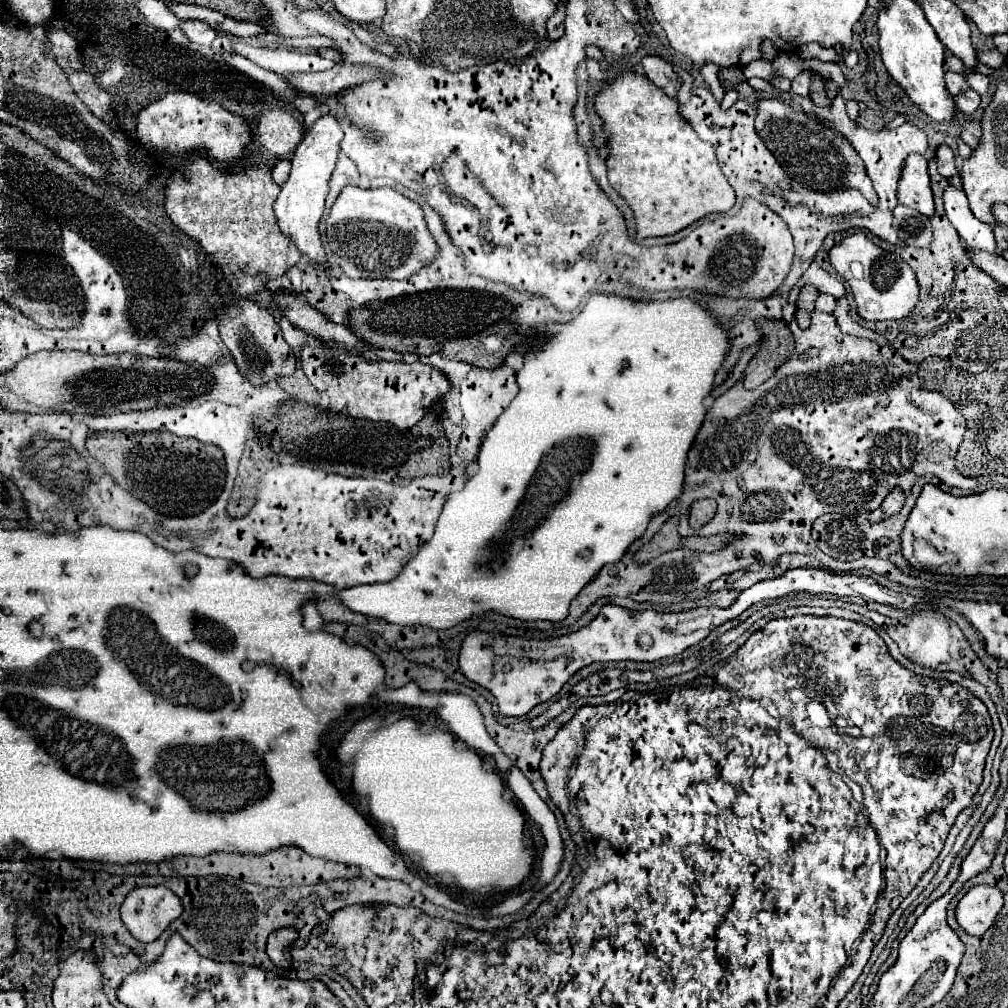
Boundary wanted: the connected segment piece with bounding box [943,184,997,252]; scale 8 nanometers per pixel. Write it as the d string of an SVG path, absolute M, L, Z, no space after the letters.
M947 186L943 192L943 200L945 200L945 212L949 222L955 226L961 242L967 248L981 248L981 250L995 250L995 238L993 238L993 228L979 222L969 208L967 196L963 194L961 188L957 186Z

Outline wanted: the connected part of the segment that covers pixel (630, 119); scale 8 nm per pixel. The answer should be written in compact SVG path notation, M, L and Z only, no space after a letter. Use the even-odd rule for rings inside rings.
M631 72L617 76L617 80L605 86L597 96L595 112L601 116L605 130L609 132L609 182L633 208L639 238L675 234L711 212L727 212L733 208L735 190L723 176L713 146L703 142L681 118L677 100L663 94L663 90L647 80L647 76Z

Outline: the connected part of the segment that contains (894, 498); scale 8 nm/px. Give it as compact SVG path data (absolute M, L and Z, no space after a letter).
M895 488L895 490L891 490L891 492L887 494L887 498L883 500L883 504L881 504L877 510L869 512L869 518L867 518L867 520L869 520L869 522L879 522L879 520L883 520L883 518L889 518L889 516L893 516L893 514L897 514L897 512L901 510L903 502L905 502L903 490L901 490L901 488Z

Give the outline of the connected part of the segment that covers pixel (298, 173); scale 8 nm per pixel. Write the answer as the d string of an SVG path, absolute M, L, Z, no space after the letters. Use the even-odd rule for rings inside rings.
M327 114L327 116L319 118L307 130L305 138L297 146L295 156L291 160L293 168L291 168L289 180L281 186L281 192L275 200L275 216L277 216L281 232L291 238L291 242L299 248L299 252L305 254L309 258L309 264L319 272L329 270L327 254L325 254L323 244L321 244L319 220L321 220L323 210L325 210L325 198L329 192L329 178L331 178L331 172L335 170L335 164L337 164L341 140L343 140L343 130L341 130L339 122L335 120L335 116Z

